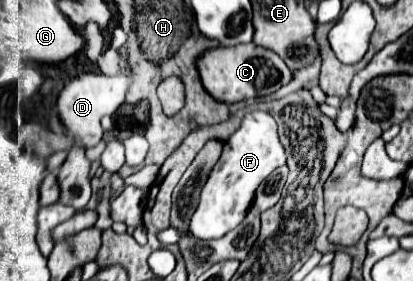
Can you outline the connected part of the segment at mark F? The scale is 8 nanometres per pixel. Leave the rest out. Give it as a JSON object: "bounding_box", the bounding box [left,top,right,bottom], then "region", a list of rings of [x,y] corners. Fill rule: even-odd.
{"bounding_box":[190,110,286,240],"region":[[[260,110],[246,114],[242,126],[228,138],[218,164],[210,172],[210,178],[200,194],[198,210],[190,220],[190,232],[196,238],[212,240],[236,228],[244,220],[260,182],[282,164],[286,164],[286,154],[278,140],[276,120],[268,112]]]}

